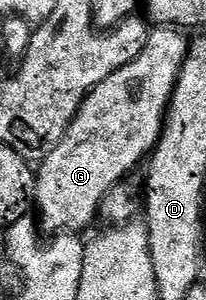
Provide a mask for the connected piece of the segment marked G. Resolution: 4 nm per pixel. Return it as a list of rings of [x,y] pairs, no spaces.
[[[158,27],[151,30],[148,45],[144,45],[144,53],[136,57],[128,65],[124,65],[112,77],[108,77],[86,96],[80,105],[70,128],[64,133],[60,145],[48,153],[36,171],[34,184],[34,201],[36,215],[40,220],[43,232],[51,231],[51,236],[63,232],[82,233],[85,227],[99,218],[102,203],[106,195],[117,183],[123,182],[126,175],[138,162],[145,160],[153,152],[158,139],[162,136],[162,124],[166,117],[166,109],[170,106],[170,94],[178,80],[180,69],[186,60],[188,39],[181,30],[173,27]]]

